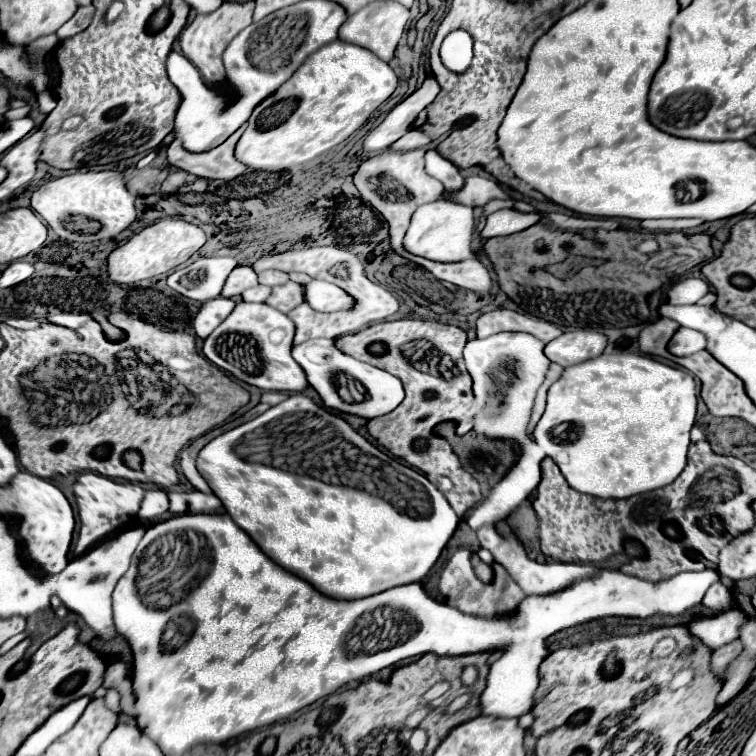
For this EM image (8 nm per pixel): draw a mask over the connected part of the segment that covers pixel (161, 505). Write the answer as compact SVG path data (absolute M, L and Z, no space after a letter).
M150 488L142 500L142 506L140 506L140 512L138 516L144 518L144 520L154 520L154 518L160 518L162 514L168 512L168 492L164 488Z

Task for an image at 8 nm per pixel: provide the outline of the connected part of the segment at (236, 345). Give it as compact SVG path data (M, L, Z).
M236 304L234 312L204 340L202 354L220 370L230 372L238 380L274 392L302 392L308 382L304 370L292 358L294 324L280 310L268 304Z

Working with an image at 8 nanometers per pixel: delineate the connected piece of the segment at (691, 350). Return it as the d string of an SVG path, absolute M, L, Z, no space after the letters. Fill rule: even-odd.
M692 328L676 330L676 334L672 336L672 340L668 344L668 350L674 356L690 356L690 354L696 354L696 352L700 352L704 348L706 348L704 334L692 330Z

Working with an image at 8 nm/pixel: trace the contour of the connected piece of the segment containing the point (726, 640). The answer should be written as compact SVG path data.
M736 608L736 610L728 610L724 614L710 616L710 618L700 616L698 620L688 622L686 628L692 638L700 640L710 650L716 650L740 638L738 634L740 634L740 626L744 626L744 618L748 618L746 612Z

